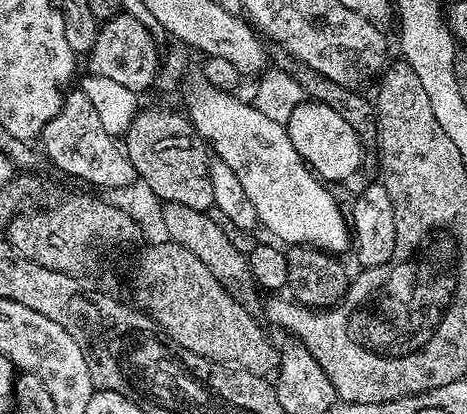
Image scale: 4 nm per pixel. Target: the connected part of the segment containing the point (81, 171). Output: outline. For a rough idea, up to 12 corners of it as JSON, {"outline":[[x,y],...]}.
{"outline":[[79,88],[39,135],[50,160],[93,186],[138,181]]}

